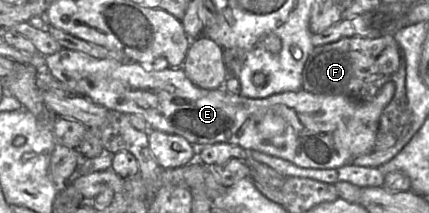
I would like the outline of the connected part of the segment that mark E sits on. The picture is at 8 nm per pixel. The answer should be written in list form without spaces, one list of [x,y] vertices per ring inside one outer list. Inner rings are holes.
[[[63,48],[43,58],[43,69],[69,93],[83,96],[108,110],[128,115],[138,114],[146,120],[149,130],[182,136],[196,148],[216,143],[235,144],[249,152],[260,151],[288,160],[302,168],[315,169],[339,168],[350,164],[361,155],[370,154],[374,150],[381,114],[395,93],[395,84],[387,82],[369,101],[355,100],[346,95],[314,94],[304,89],[252,99],[232,95],[223,88],[199,88],[187,77],[182,66],[153,71],[138,63],[100,60]]]

